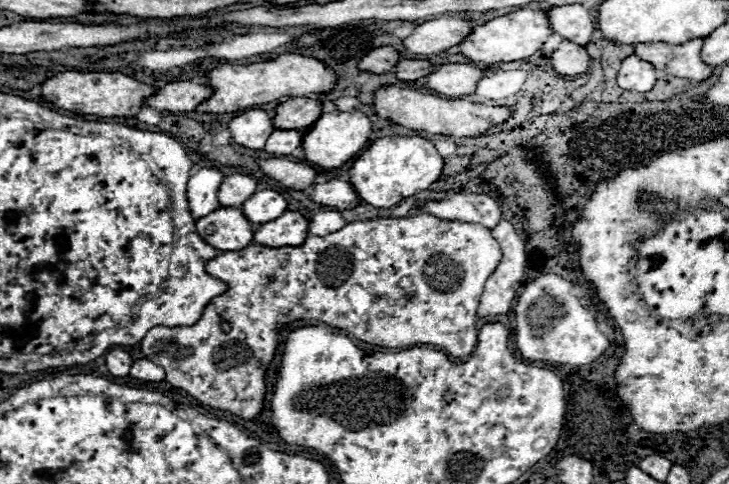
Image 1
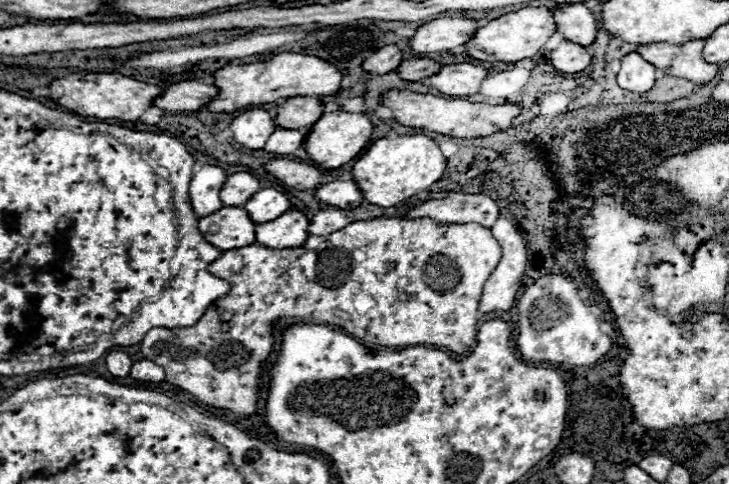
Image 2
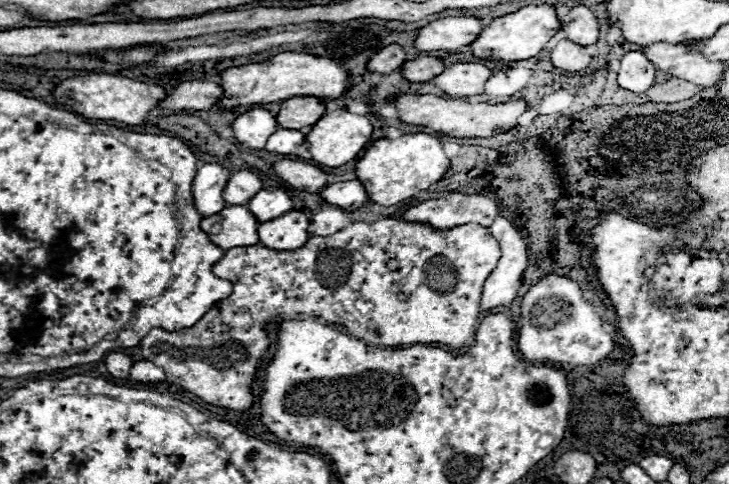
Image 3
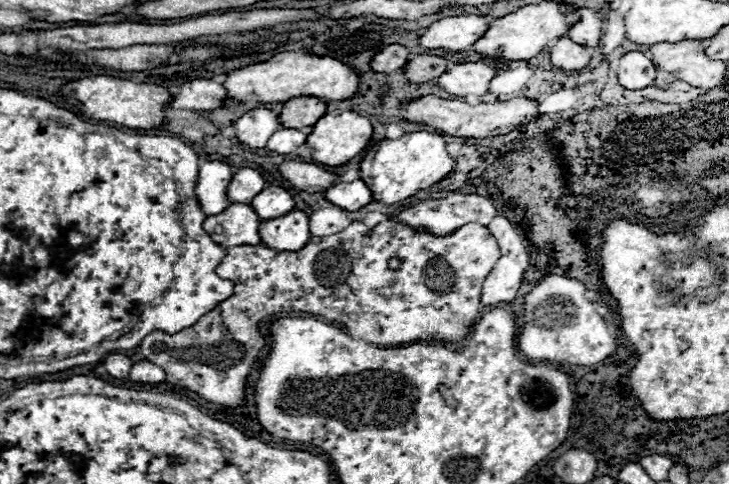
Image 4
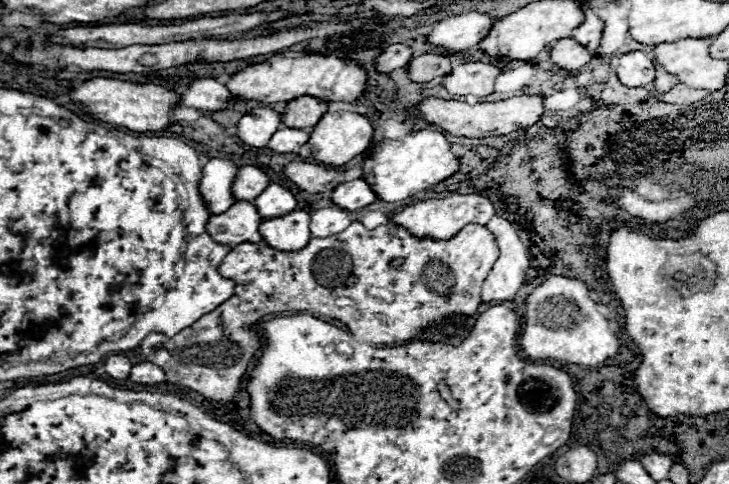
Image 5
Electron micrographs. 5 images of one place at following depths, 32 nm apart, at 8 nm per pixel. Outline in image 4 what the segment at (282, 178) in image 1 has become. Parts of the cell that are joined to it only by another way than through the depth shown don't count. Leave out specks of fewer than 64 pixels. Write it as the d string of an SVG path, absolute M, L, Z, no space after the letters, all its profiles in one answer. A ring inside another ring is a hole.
M286 160L286 162L278 164L278 172L292 186L296 186L298 190L310 192L310 194L330 188L338 178L336 174L326 172L320 166L306 164L306 162L294 162L294 160Z

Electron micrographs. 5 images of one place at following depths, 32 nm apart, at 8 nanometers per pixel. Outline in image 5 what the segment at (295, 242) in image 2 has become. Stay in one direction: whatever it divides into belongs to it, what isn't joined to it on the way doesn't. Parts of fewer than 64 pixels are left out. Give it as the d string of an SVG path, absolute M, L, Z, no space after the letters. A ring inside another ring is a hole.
M294 210L282 218L264 220L260 226L260 234L264 242L276 250L300 250L312 238L310 234L310 216L302 210Z

